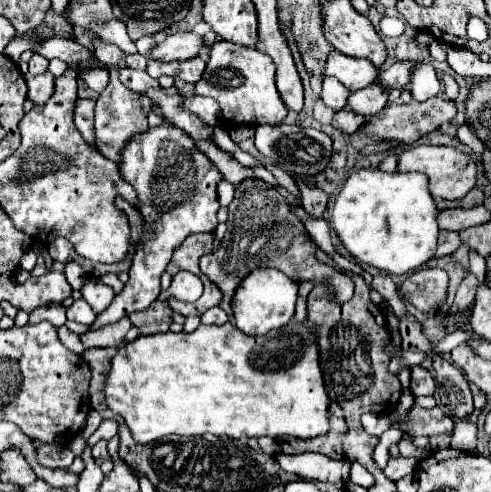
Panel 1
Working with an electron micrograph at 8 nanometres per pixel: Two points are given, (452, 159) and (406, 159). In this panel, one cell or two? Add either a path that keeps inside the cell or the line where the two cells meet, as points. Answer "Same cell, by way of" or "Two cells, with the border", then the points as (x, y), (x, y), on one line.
Same cell, by way of (449, 160)

